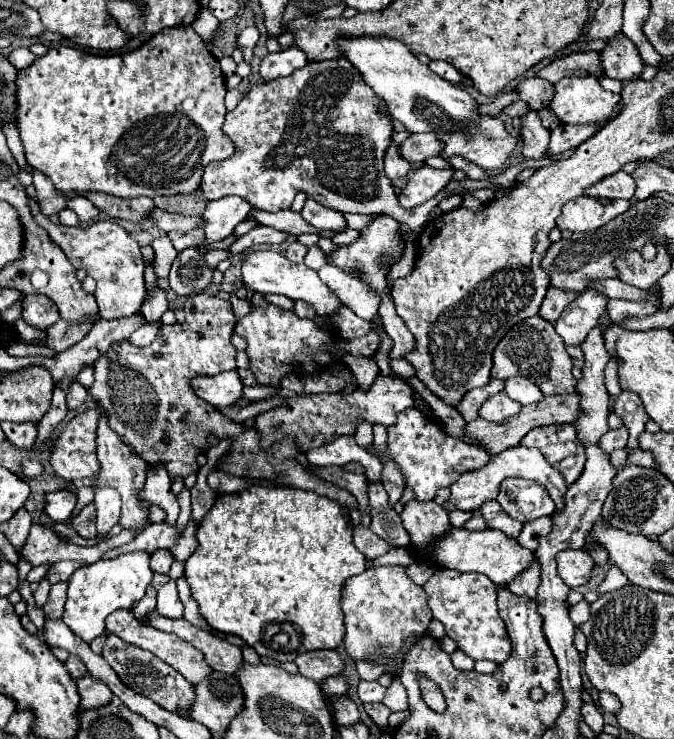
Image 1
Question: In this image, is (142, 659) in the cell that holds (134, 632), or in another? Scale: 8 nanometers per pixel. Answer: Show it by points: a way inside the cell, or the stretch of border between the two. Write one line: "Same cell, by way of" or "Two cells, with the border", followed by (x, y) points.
Two cells, with the border (107, 633), (114, 633), (124, 642), (152, 652), (154, 656), (172, 666), (188, 682), (195, 685)

